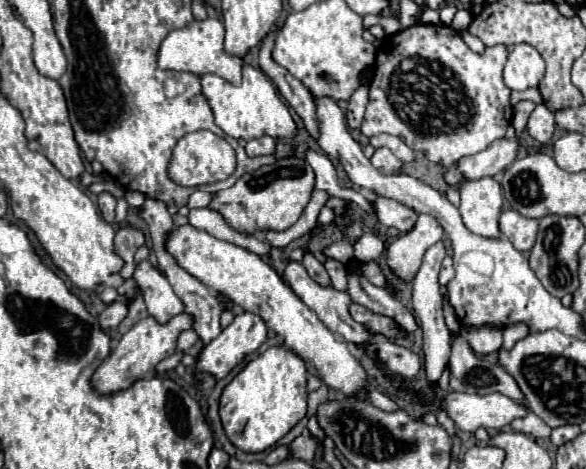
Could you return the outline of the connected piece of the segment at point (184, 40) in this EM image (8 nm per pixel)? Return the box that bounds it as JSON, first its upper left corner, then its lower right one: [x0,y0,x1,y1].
[157,17,243,85]

